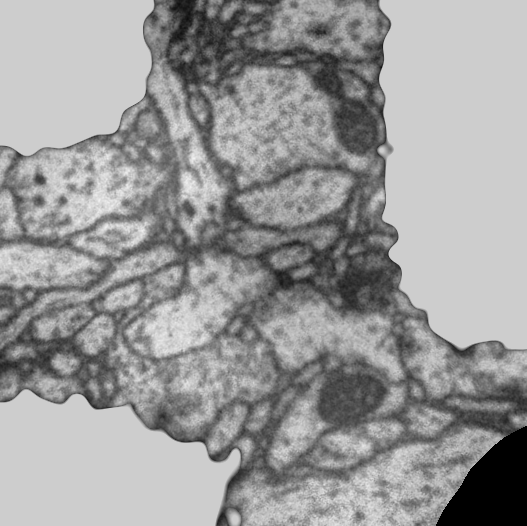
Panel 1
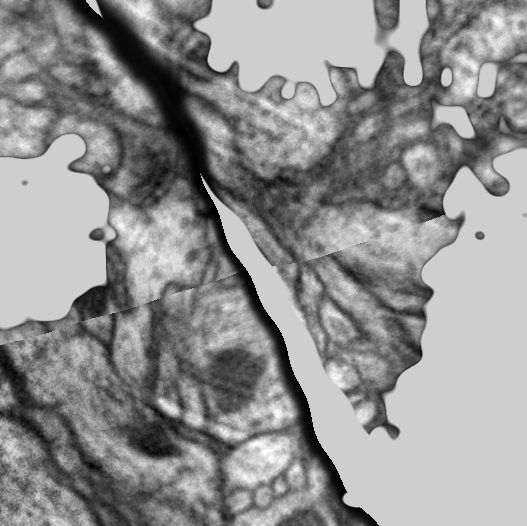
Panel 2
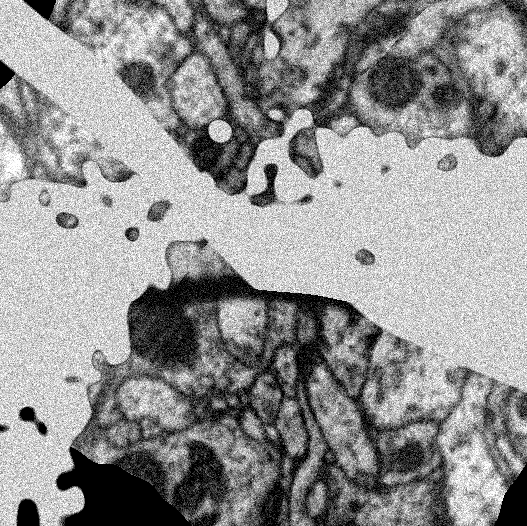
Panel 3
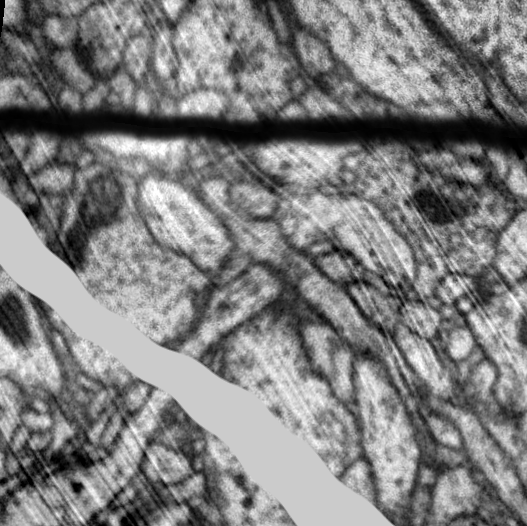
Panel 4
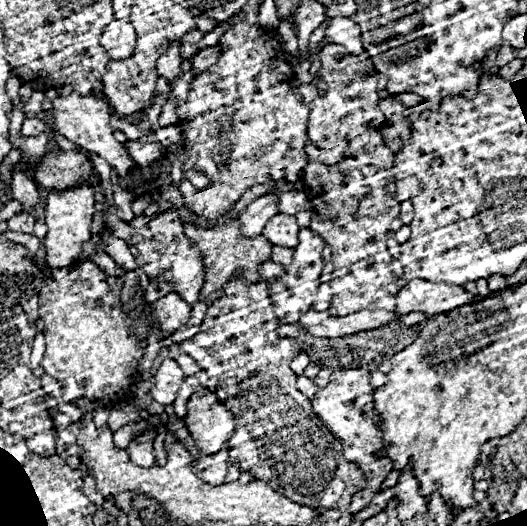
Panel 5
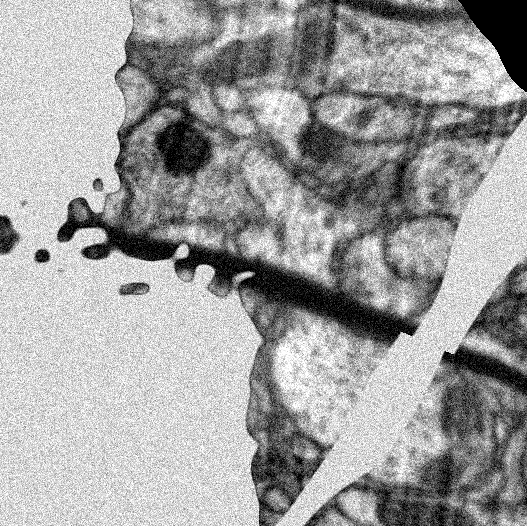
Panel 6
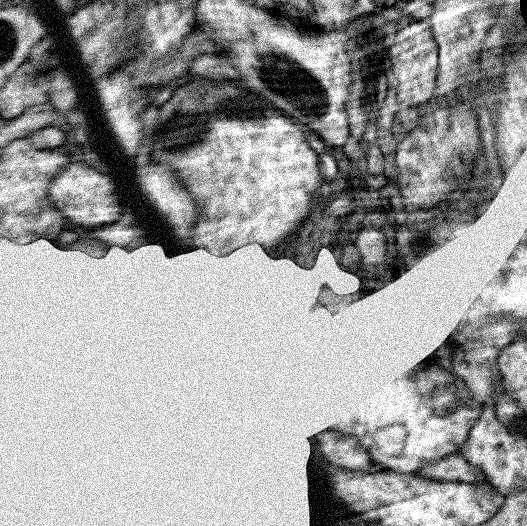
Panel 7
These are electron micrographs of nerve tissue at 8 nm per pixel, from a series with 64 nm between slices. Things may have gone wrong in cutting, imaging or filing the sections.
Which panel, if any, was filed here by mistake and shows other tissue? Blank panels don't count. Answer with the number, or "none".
5

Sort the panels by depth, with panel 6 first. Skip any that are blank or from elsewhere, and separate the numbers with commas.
6, 7, 2, 4, 1, 3

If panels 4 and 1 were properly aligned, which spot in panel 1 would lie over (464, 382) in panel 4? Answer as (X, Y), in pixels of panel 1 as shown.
(30, 352)

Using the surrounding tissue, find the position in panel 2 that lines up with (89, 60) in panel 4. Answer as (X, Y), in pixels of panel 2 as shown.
(38, 16)

